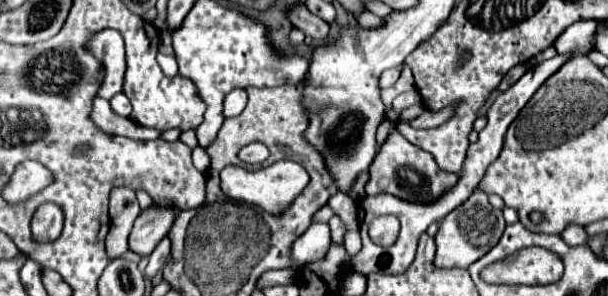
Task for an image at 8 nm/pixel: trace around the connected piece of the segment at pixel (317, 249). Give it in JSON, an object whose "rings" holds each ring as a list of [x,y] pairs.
{"rings":[[[311,224],[305,234],[301,234],[291,246],[291,260],[299,266],[321,260],[331,244],[327,224]]]}

